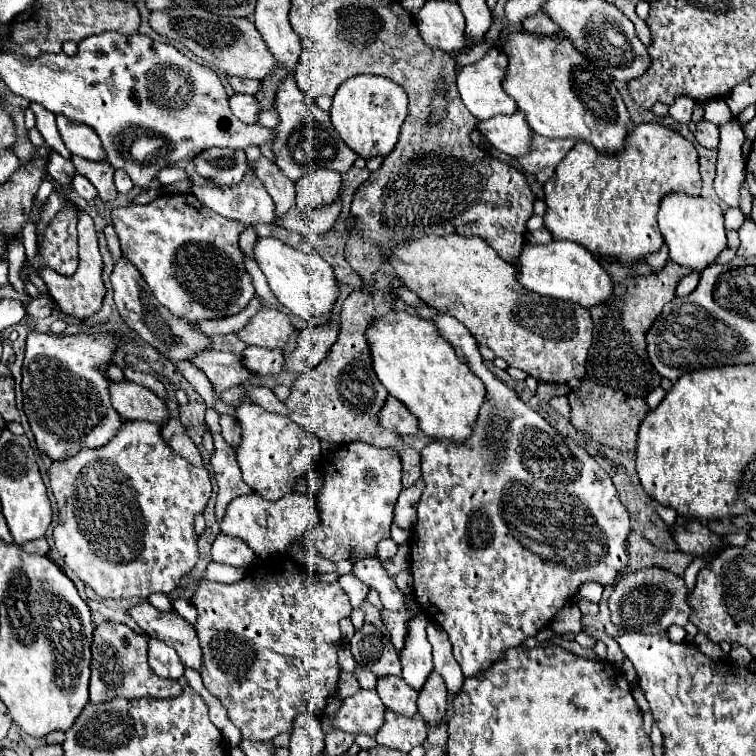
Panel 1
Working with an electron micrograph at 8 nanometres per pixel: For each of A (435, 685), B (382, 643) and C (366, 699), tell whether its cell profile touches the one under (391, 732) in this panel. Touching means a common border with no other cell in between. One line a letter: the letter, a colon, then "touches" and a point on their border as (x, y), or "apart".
A: touches (422, 718)
B: apart
C: touches (381, 726)

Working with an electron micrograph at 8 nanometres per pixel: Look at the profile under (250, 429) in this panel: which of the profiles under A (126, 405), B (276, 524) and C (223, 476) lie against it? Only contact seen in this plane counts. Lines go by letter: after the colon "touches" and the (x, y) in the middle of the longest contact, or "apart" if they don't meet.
A: apart
B: touches (268, 499)
C: touches (241, 474)

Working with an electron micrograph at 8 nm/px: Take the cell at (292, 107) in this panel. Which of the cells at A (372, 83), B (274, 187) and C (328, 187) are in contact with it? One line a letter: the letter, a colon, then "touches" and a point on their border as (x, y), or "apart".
A: touches (341, 137)
B: touches (283, 172)
C: touches (320, 167)

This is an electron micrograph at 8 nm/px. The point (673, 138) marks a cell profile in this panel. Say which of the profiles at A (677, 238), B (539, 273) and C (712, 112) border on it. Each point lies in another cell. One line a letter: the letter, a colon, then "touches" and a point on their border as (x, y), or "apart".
A: touches (659, 209)
B: touches (581, 245)
C: apart

